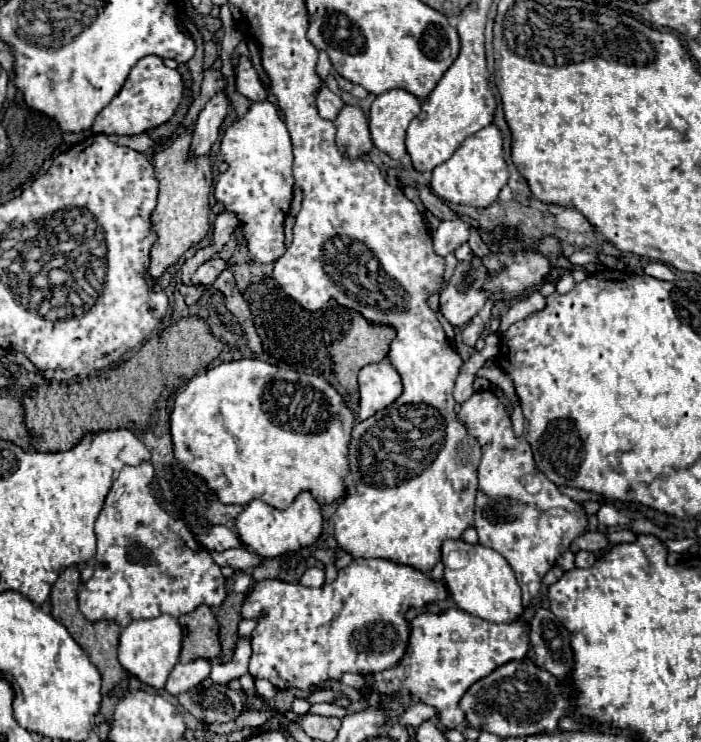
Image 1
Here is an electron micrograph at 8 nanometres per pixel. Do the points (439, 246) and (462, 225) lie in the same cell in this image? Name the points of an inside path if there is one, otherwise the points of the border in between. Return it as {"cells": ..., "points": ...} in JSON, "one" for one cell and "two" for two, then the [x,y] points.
{"cells":"one","points":[[447,230]]}

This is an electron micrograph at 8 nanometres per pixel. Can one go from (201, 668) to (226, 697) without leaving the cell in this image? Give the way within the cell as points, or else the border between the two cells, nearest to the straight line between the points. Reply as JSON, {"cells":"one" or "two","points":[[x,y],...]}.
{"cells":"two","points":[[175,699],[180,694],[188,692],[188,690],[195,688],[200,682],[210,677]]}

